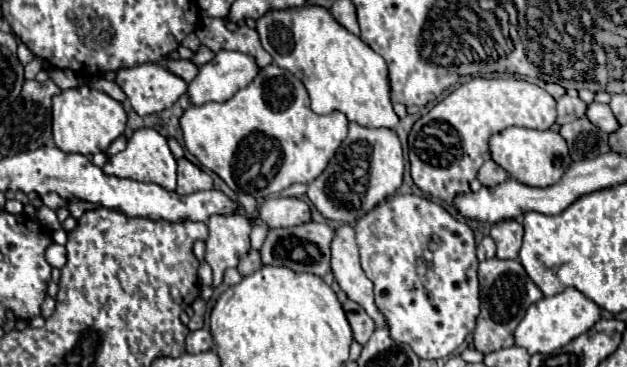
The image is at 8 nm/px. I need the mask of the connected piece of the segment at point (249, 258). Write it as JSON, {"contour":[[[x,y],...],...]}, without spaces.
{"contour":[[[254,252],[254,254],[246,254],[244,258],[240,258],[238,272],[240,272],[242,276],[248,276],[248,274],[256,272],[260,266],[262,266],[262,262],[260,262],[260,256],[258,256],[258,252]]]}

